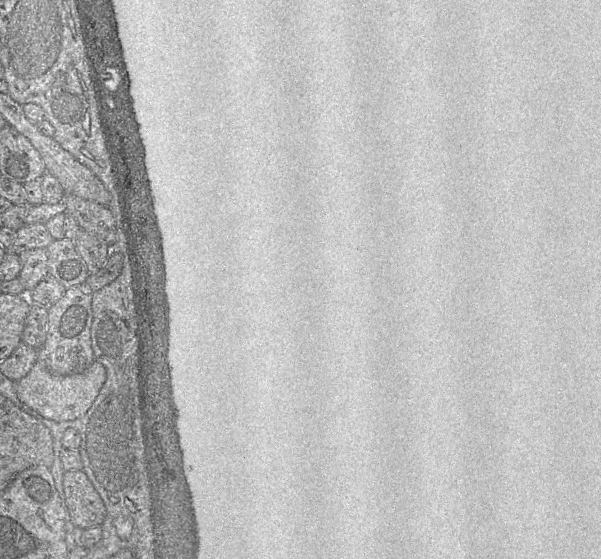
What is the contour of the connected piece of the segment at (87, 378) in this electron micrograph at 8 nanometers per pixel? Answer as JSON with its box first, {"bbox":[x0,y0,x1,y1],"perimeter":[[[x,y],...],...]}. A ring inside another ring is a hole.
{"bbox":[16,361,106,422],"perimeter":[[[38,361],[29,373],[16,382],[18,398],[41,416],[56,422],[82,417],[92,406],[106,378],[104,366],[94,361],[86,370],[67,376],[51,373]]]}

